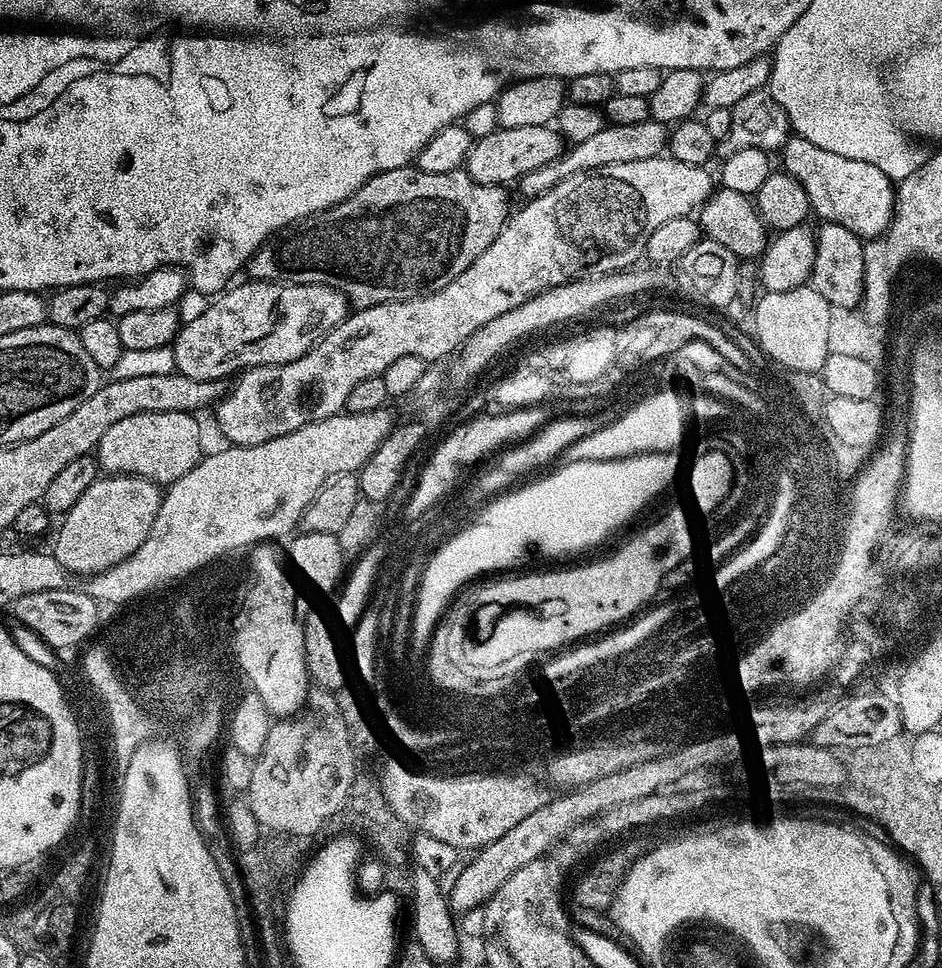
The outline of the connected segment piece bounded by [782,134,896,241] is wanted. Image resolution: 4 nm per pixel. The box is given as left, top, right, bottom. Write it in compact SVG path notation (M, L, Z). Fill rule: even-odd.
M795 134L788 137L782 149L784 156L783 171L789 172L806 190L808 207L821 217L821 221L838 226L846 226L854 235L865 241L872 240L883 234L890 226L896 214L896 189L894 182L878 166L870 166L870 162L858 162L858 158L842 158L842 154L834 154L830 150L822 150L822 146L814 146L814 142L806 142L806 138Z

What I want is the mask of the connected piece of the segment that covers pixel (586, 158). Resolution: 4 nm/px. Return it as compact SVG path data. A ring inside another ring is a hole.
M649 119L646 122L637 122L635 126L618 126L608 124L598 134L591 136L587 142L578 142L571 145L557 160L542 166L538 170L530 170L518 181L518 189L524 198L540 196L549 192L562 178L570 178L575 172L598 170L598 166L614 166L618 162L638 162L642 158L654 158L665 155L670 135L669 125Z

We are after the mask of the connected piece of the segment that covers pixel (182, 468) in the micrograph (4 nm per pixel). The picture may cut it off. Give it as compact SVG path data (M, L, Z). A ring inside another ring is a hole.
M139 412L114 422L96 443L97 465L105 473L141 476L161 486L173 484L202 458L200 424L190 412Z

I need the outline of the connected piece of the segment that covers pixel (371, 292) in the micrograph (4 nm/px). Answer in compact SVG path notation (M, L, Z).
M415 166L386 170L382 174L370 177L361 188L354 190L354 194L350 194L350 198L338 202L333 208L328 208L325 212L313 212L305 220L297 220L296 223L280 229L248 259L246 272L253 280L274 280L282 284L329 284L334 290L344 293L349 305L356 310L391 300L409 300L419 296L428 296L431 292L442 290L442 286L454 282L454 278L458 278L458 274L465 272L474 262L474 258L478 258L478 254L482 254L482 250L486 250L486 246L490 246L490 242L498 238L498 234L503 230L510 215L508 192L507 187L498 184L474 182L474 178L470 178L466 170L446 174L426 174Z

